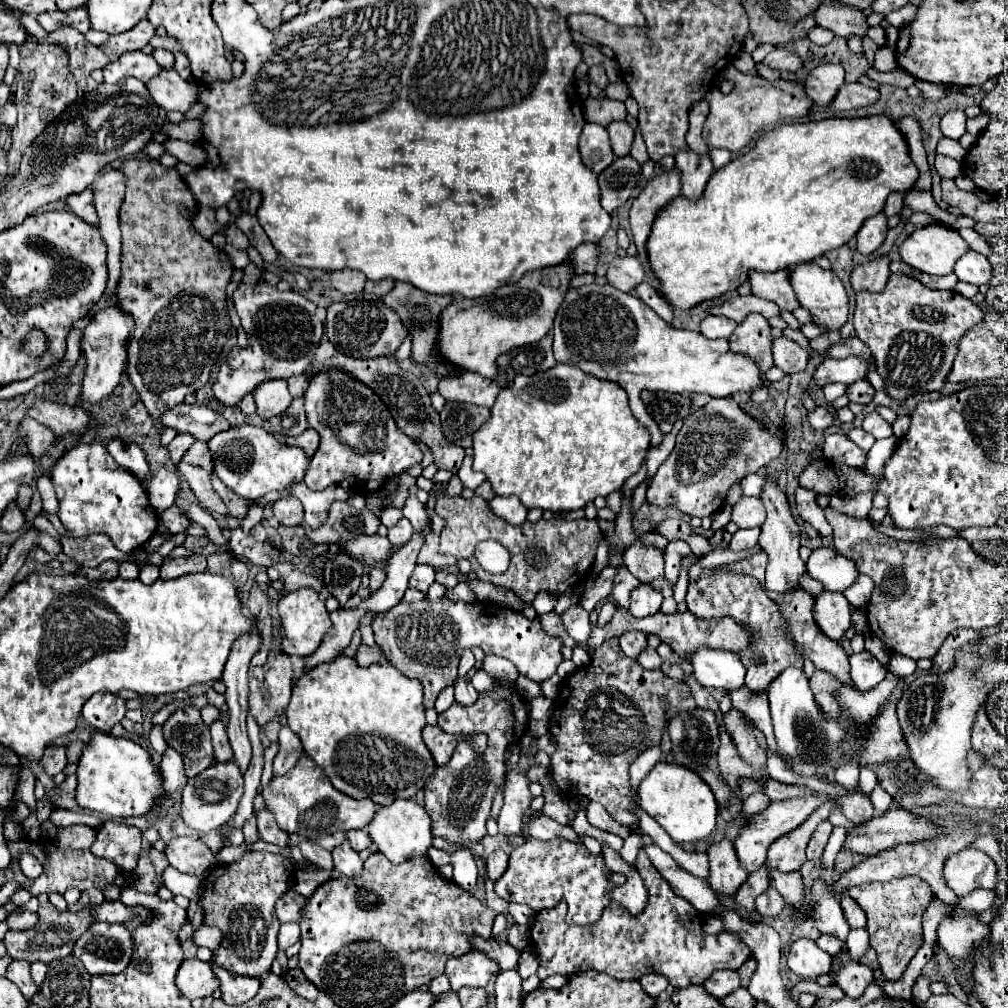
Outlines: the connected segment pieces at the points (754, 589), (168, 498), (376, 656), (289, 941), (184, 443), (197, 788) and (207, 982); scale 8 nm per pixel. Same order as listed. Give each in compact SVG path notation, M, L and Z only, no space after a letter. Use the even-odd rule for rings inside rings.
M705 568L701 572L701 578L691 584L687 592L687 606L689 610L699 616L699 618L723 618L723 616L733 616L739 624L747 626L749 632L753 634L753 644L751 648L741 652L743 664L747 666L747 688L757 692L765 692L769 684L789 666L803 668L803 658L793 650L791 638L785 634L783 618L779 614L777 604L763 592L761 584L743 574L731 574L731 572L711 572Z
M159 468L153 474L149 486L149 502L157 512L157 516L163 514L163 510L167 510L173 504L177 490L179 490L179 480L173 468Z
M361 644L355 652L355 660L359 666L369 666L369 664L375 664L375 662L383 662L383 654L379 654L379 648L377 646L365 646Z
M295 922L281 924L278 934L278 948L287 949L299 941L299 926Z
M177 434L177 436L173 438L173 442L167 446L171 462L173 462L173 464L179 464L181 456L193 446L193 442L195 442L195 438L191 438L191 434Z
M221 762L215 766L209 766L199 776L189 778L187 786L181 792L181 818L185 826L199 834L209 834L211 830L219 830L235 812L239 798L243 794L243 776L239 774L239 768L235 762Z
M197 958L185 960L177 970L177 988L189 998L207 998L219 988L219 978L215 976L209 962Z

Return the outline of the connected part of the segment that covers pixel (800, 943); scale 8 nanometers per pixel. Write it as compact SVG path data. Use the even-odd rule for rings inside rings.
M799 938L791 944L787 962L789 962L789 968L797 976L815 980L817 976L827 974L827 970L831 966L831 956L827 952L823 952L813 940Z

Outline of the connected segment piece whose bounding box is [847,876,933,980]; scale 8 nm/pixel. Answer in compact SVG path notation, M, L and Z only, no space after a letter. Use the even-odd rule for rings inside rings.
M905 876L889 882L851 886L847 892L867 914L869 942L871 942L871 948L877 952L877 958L881 962L881 972L889 980L899 980L909 960L915 956L917 948L923 942L921 914L925 912L927 904L933 898L931 888L919 876Z

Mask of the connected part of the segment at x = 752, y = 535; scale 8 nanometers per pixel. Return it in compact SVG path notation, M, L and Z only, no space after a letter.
M759 528L737 530L729 542L729 548L731 550L749 550L757 544L757 536L759 536Z

